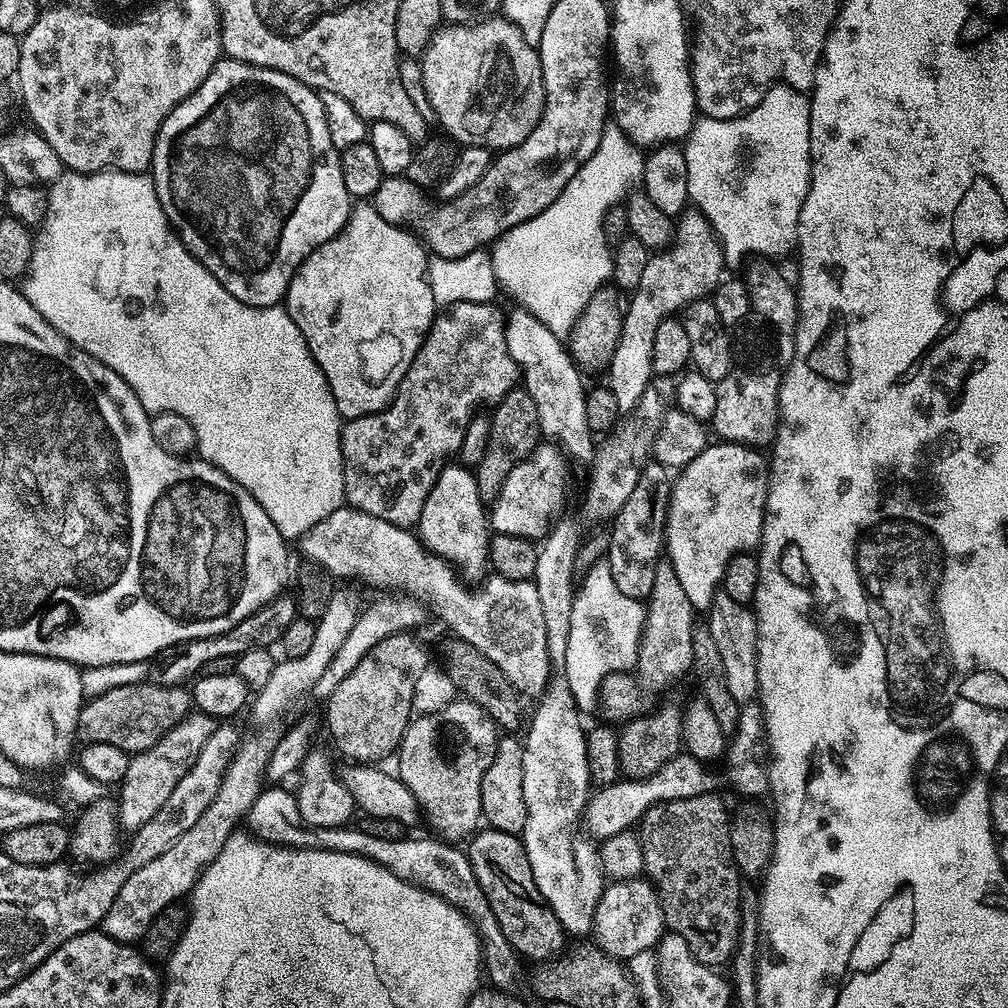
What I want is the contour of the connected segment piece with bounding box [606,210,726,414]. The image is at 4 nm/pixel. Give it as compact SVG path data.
M688 210L675 221L676 237L670 247L649 255L646 270L638 286L630 294L628 312L623 313L618 346L608 359L606 386L618 402L622 414L630 413L638 406L638 398L646 394L653 383L654 334L658 322L673 317L679 310L687 309L696 300L703 300L716 291L725 271L724 252L716 231L701 212Z

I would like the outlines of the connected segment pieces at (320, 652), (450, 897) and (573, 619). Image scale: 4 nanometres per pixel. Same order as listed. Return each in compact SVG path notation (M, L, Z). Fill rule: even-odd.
M336 586L330 596L330 602L326 605L319 620L315 621L314 642L311 643L310 650L300 658L281 659L281 664L276 664L272 668L272 673L264 680L264 685L260 688L260 693L255 693L250 704L250 712L253 712L260 720L272 720L284 707L288 700L296 700L302 692L309 693L314 682L322 676L322 670L330 664L333 657L338 652L338 646L346 642L346 634L350 634L354 622L358 622L362 599L352 588L342 588Z
M268 786L261 791L259 798L254 802L254 807L256 807L256 830L252 833L252 836L258 840L264 840L268 844L278 844L282 848L317 848L318 850L334 850L335 852L349 852L355 856L365 856L368 860L386 866L388 870L398 874L403 880L409 880L412 884L417 884L419 888L443 897L444 900L466 913L469 919L476 923L477 932L482 941L482 968L489 985L508 995L518 996L522 994L520 992L528 984L528 974L527 971L524 972L525 963L514 951L513 947L506 942L506 936L502 934L501 927L498 926L498 920L494 917L494 912L490 908L486 894L482 893L481 887L478 886L473 867L470 866L468 855L463 849L458 850L457 845L443 838L431 840L428 836L412 836L416 834L405 834L402 838L390 840L388 838L373 838L358 826L345 826L342 828L338 826L318 826L312 828L299 814L297 797L291 791L288 793L284 788L286 787Z
M607 563L595 564L583 573L575 589L574 610L570 610L570 642L566 642L563 683L570 690L581 713L596 712L594 692L600 692L603 680L616 673L631 673L637 667L640 636L643 634L645 605L626 598L614 583Z

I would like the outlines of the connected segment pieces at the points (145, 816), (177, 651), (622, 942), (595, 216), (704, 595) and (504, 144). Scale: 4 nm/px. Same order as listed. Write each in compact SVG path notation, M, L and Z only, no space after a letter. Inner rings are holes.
M193 710L188 713L187 719L183 720L150 750L137 752L128 761L126 778L120 781L118 791L120 791L120 800L118 799L118 824L125 833L131 834L137 832L158 810L162 810L162 802L170 798L174 791L174 786L190 770L190 766L198 758L202 746L206 744L206 738L217 726L217 721L213 717L207 716L206 713L199 710Z
M281 594L274 597L266 606L262 606L258 611L242 618L242 622L238 622L238 626L234 626L229 632L197 640L188 640L184 644L175 644L174 647L167 648L166 651L160 653L155 661L155 683L183 685L199 674L202 666L206 666L206 662L210 662L213 658L226 658L227 656L240 658L243 657L243 652L252 652L255 648L266 647L267 644L274 643L275 645L281 639L286 628L298 617L297 597L292 594L288 595Z
M647 878L614 880L605 887L594 914L591 935L596 936L595 947L616 960L627 962L634 954L653 951L665 935L664 911L660 895Z
M615 122L605 124L598 150L594 150L578 174L566 182L562 194L558 194L558 198L554 198L542 214L502 233L491 245L490 255L497 285L508 288L519 305L534 314L534 318L538 318L558 337L571 337L572 328L588 303L605 287L604 283L607 285L612 279L612 248L604 233L604 215L629 195L635 180L636 183L643 181L644 157L645 153L629 143Z
M727 442L709 443L708 448L694 458L694 462L679 469L672 485L672 496L668 499L666 559L673 564L683 592L697 613L707 613L716 593L721 591L724 571L731 560L759 549L769 475L770 464L763 451L749 448L747 444Z
M497 14L491 20L484 20L481 24L456 24L441 27L433 34L432 40L420 60L420 65L426 86L426 98L430 98L430 106L434 110L436 120L457 140L460 146L472 145L491 150L517 148L530 134L530 130L534 130L534 126L538 126L538 122L542 118L544 113L544 83L542 82L542 62L537 45L526 42L526 38L522 38L522 30L518 30L518 26L511 24L503 15Z

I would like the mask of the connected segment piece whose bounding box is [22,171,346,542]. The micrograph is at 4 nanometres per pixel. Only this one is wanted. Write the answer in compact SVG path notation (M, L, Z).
M65 171L47 189L47 194L48 209L44 215L44 223L40 225L38 231L35 233L32 261L28 267L28 275L25 276L22 281L24 297L34 306L34 310L38 310L38 314L42 314L42 318L46 322L50 322L50 326L54 326L54 330L61 332L61 334L63 334L73 346L81 348L82 351L93 356L98 362L110 366L110 370L114 370L114 374L118 374L123 380L125 380L125 382L127 382L130 386L130 390L134 390L134 394L138 394L138 402L142 402L142 406L148 411L148 413L155 414L157 412L169 412L170 414L178 414L182 418L186 418L186 422L190 422L190 426L196 435L199 459L204 460L207 464L214 465L218 470L222 470L230 477L230 479L234 482L238 482L238 486L242 486L246 489L246 491L254 498L254 502L258 502L258 506L262 506L262 510L266 510L266 514L270 514L270 522L274 522L274 526L278 526L278 530L284 535L285 541L292 542L297 538L304 536L306 530L308 530L310 526L322 522L322 518L334 514L334 510L345 507L344 459L342 458L342 450L340 449L342 417L338 410L338 406L334 402L334 394L330 394L330 386L326 382L322 370L314 362L314 358L310 354L310 350L302 338L302 330L298 330L298 326L294 326L294 322L290 318L287 307L273 306L270 308L255 308L249 304L238 302L238 298L234 298L234 294L227 292L222 286L222 282L218 282L218 278L214 278L214 274L210 274L210 270L206 270L206 266L202 266L202 262L195 260L186 250L184 243L177 238L176 233L170 230L166 214L158 202L158 194L156 193L156 187L154 186L151 175L142 172L90 172L85 174L82 172Z

